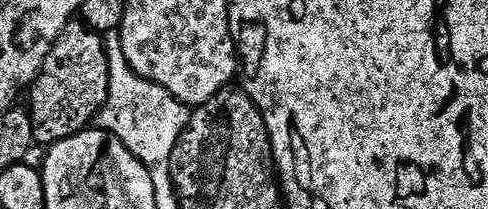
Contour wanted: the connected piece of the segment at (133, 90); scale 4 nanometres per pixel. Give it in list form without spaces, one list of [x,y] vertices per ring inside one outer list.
[[[115,58],[111,64],[109,61],[104,101],[98,113],[99,127],[114,140],[116,138],[118,144],[145,169],[165,167],[169,163],[169,154],[181,134],[179,127],[174,128],[174,109],[177,106],[166,90],[135,76],[121,58]]]

